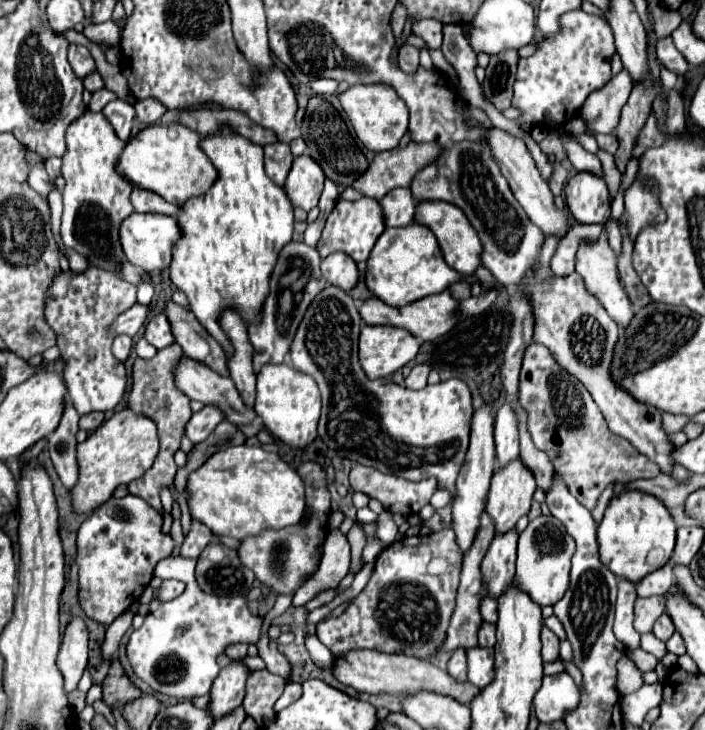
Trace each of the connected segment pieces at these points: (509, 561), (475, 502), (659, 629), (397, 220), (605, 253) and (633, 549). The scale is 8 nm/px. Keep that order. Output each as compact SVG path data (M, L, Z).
M515 529L503 535L495 535L483 559L481 573L485 579L485 587L487 587L487 593L495 599L507 589L507 583L511 583L515 575L517 539L519 539L519 533Z
M483 405L473 413L471 421L471 445L467 451L467 459L461 467L461 473L457 477L457 495L459 499L453 501L453 531L457 535L457 543L461 551L467 551L475 539L475 533L479 529L479 515L485 507L487 501L487 491L489 491L489 481L495 471L495 441L493 441L493 409L491 405Z
M663 613L653 625L653 633L661 641L667 641L673 635L673 631L675 631L675 625L671 623L671 617L667 617L667 613Z
M393 189L381 201L383 217L387 227L405 227L413 221L415 213L415 199L409 189Z
M603 229L601 237L597 243L589 245L589 243L583 243L579 253L577 253L577 267L575 267L577 273L581 273L581 277L585 279L585 285L587 289L599 299L599 303L605 307L605 311L609 313L611 319L615 319L619 325L627 327L629 321L633 319L633 311L631 311L631 301L619 281L619 275L617 275L617 259L615 259L615 253L613 249L609 247L607 243L607 231Z
M625 491L611 499L605 517L597 529L599 559L619 579L639 583L651 571L663 567L675 547L675 521L665 505L649 493Z

